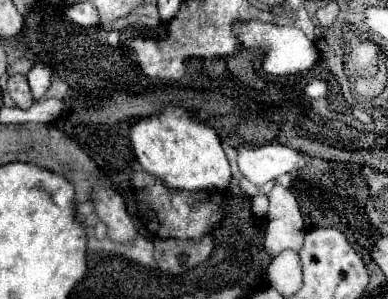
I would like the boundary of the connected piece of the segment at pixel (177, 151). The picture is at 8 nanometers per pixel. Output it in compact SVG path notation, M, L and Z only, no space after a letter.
M166 108L162 114L140 120L130 128L132 146L144 172L156 176L166 188L186 192L224 192L230 186L230 166L212 128L188 126L184 108Z

